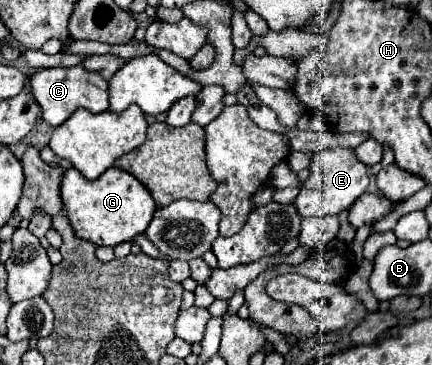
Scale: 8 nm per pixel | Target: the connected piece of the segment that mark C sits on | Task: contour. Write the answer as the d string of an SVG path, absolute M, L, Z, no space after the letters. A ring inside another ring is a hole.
M82 66L38 70L30 78L30 92L42 108L42 118L50 126L58 126L64 120L68 120L76 108L86 108L92 114L100 114L108 110L108 82L100 78L96 72L86 72Z

